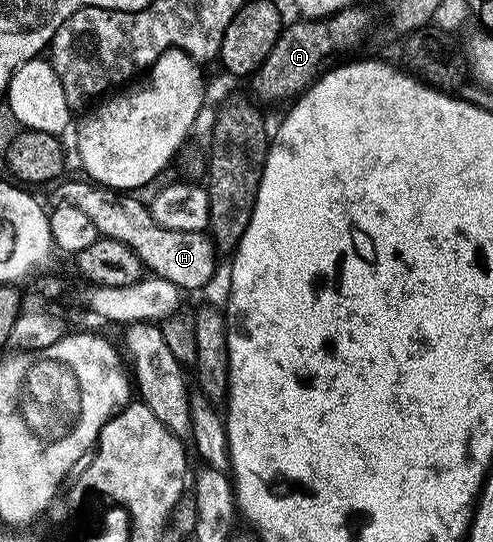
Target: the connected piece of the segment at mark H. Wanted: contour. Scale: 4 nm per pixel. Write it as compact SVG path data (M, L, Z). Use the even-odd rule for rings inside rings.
M91 181L83 182L66 184L60 191L59 202L86 213L86 217L94 221L103 238L126 245L143 261L145 268L153 276L170 281L180 287L182 292L200 291L211 285L212 278L216 275L218 258L211 234L203 231L178 233L162 229L154 221L149 204L139 203L135 194L114 191Z

